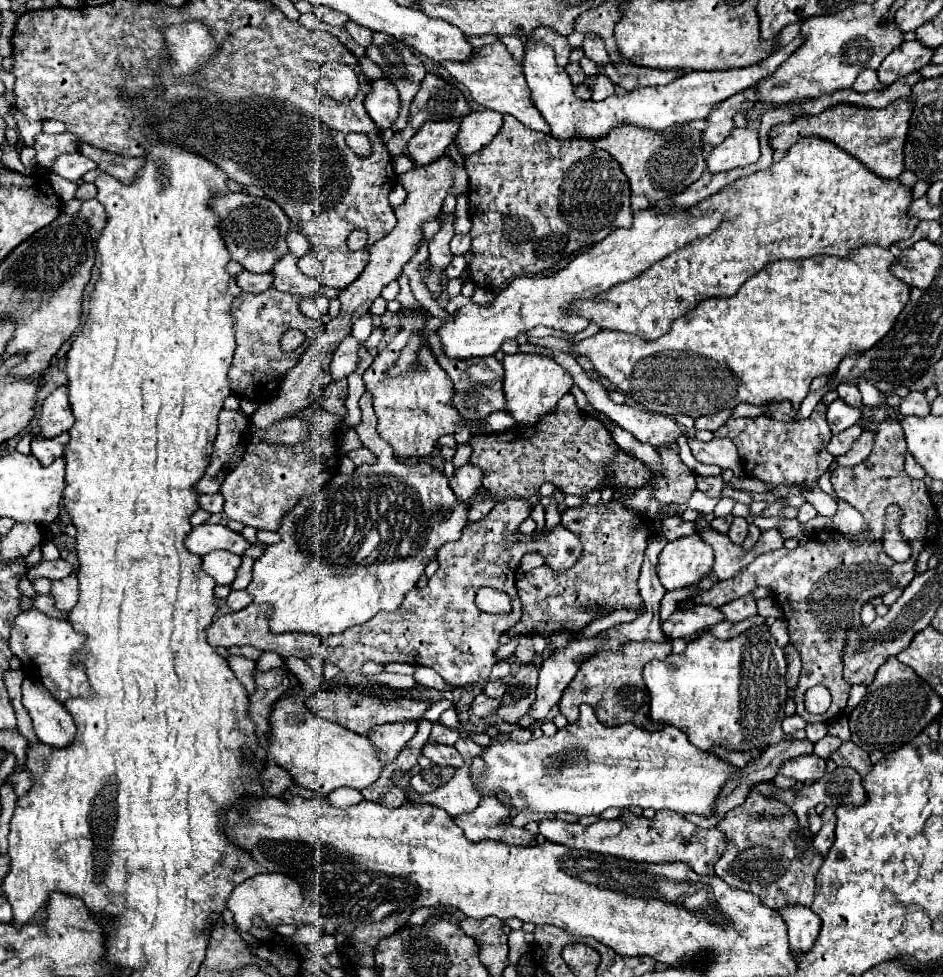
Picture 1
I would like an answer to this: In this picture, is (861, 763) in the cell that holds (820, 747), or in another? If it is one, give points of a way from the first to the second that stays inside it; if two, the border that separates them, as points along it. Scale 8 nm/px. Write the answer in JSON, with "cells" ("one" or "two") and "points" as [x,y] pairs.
{"cells":"two","points":[[828,758],[833,752],[835,752],[835,750],[838,750],[841,747],[842,741]]}

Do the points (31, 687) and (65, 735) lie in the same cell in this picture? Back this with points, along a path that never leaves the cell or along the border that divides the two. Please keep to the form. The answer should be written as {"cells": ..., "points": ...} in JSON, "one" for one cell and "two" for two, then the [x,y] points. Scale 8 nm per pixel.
{"cells":"one","points":[[36,715]]}

